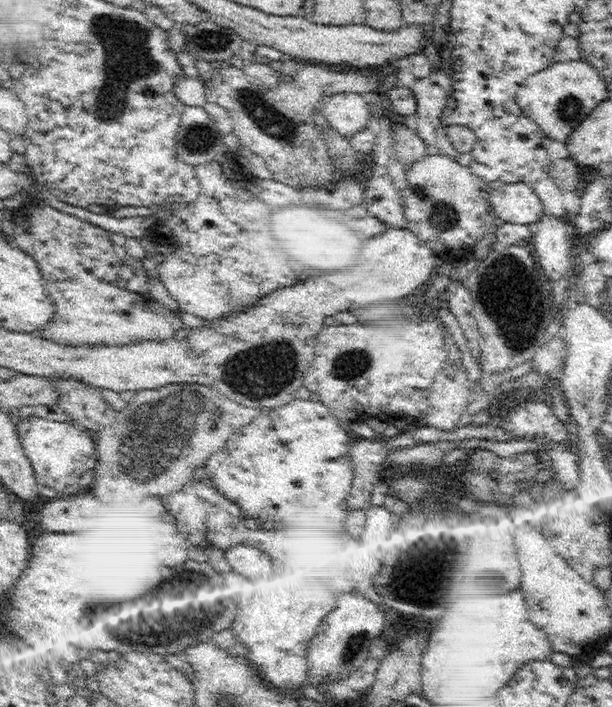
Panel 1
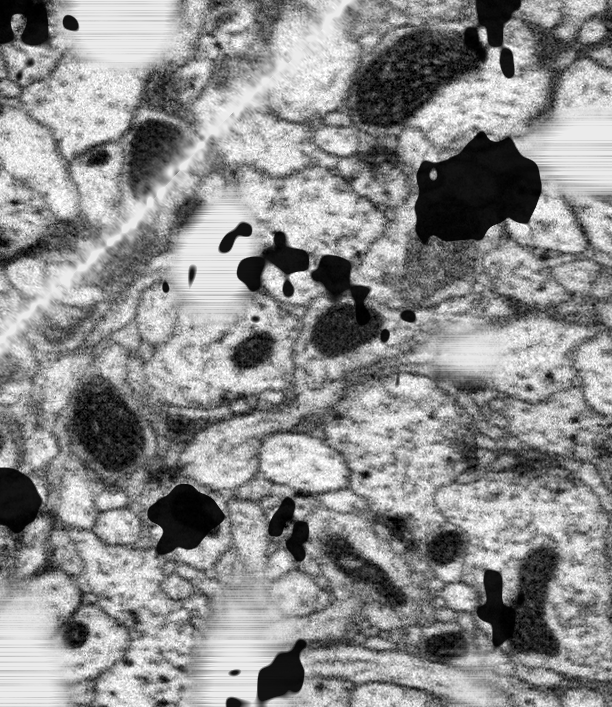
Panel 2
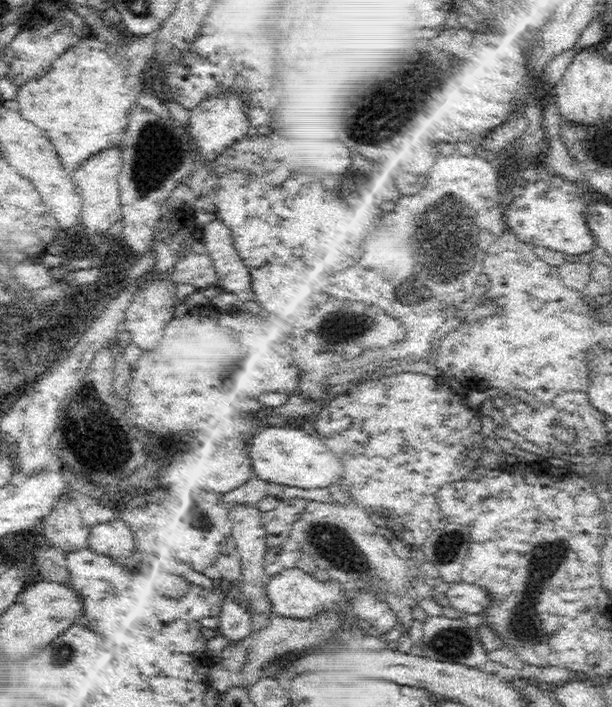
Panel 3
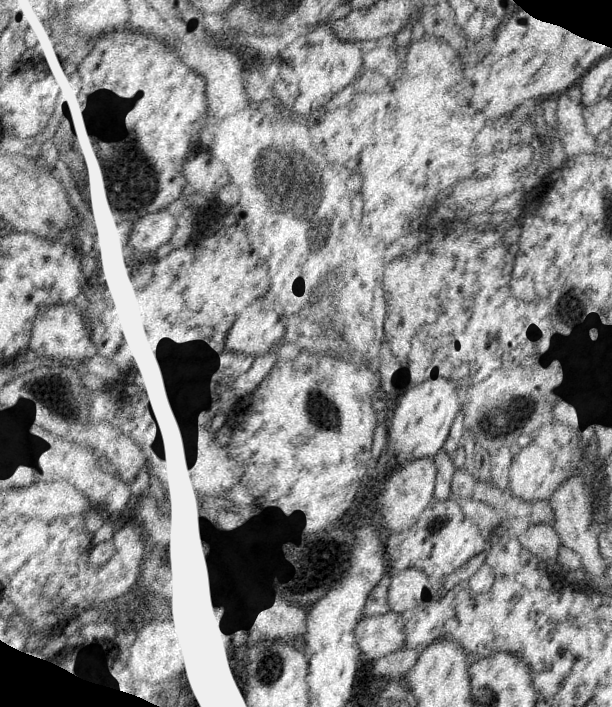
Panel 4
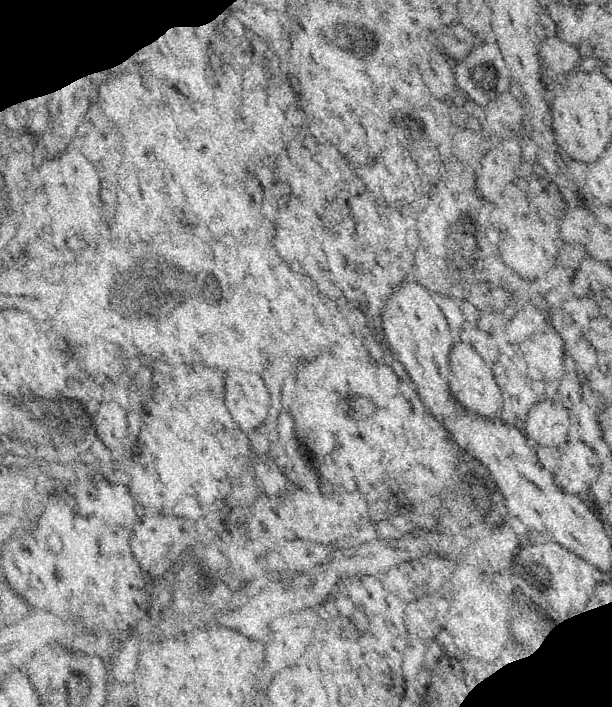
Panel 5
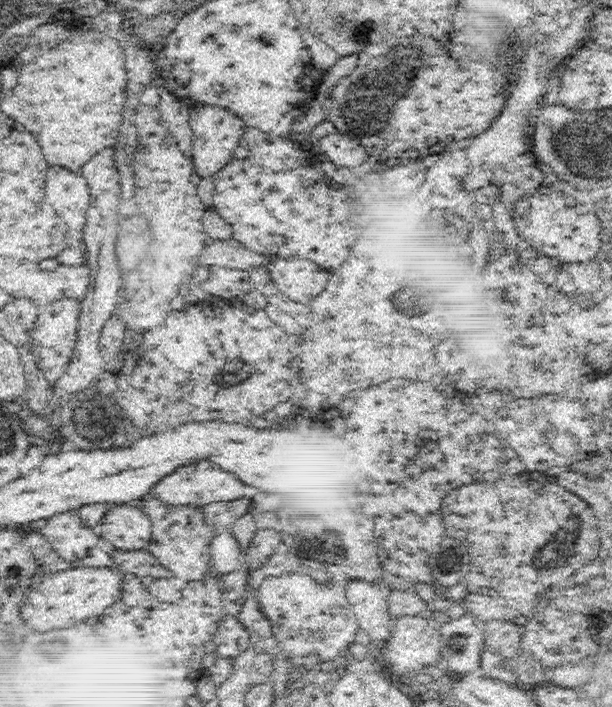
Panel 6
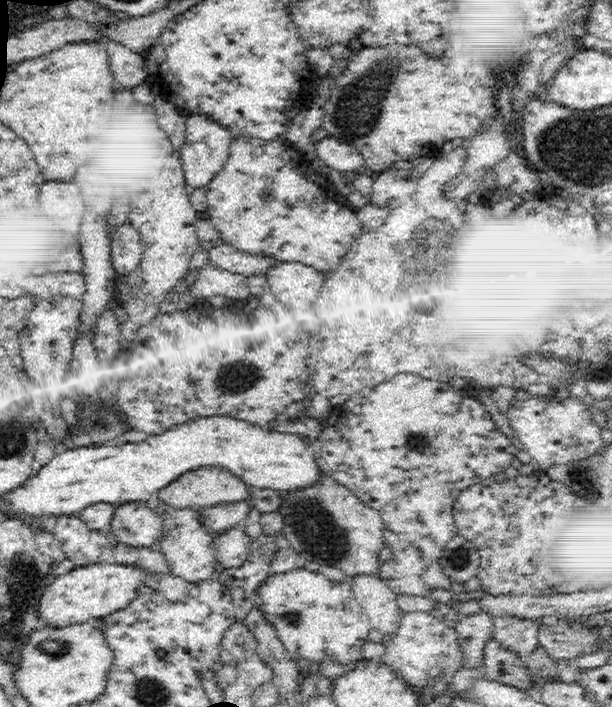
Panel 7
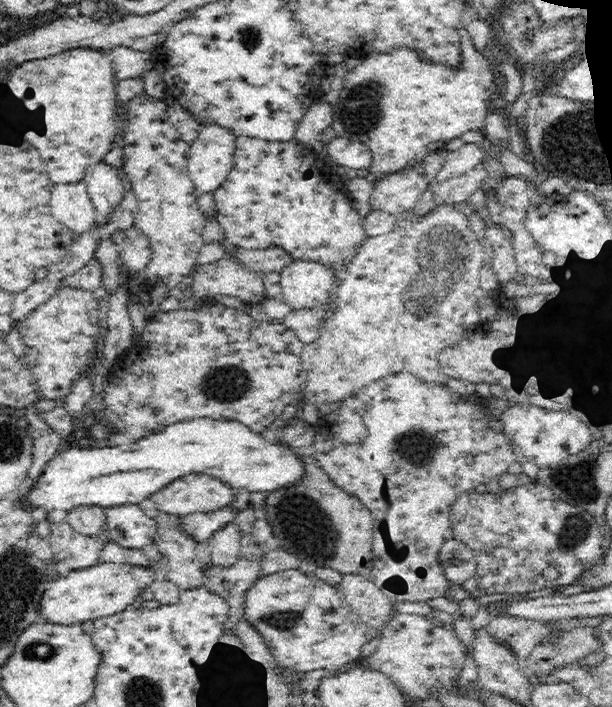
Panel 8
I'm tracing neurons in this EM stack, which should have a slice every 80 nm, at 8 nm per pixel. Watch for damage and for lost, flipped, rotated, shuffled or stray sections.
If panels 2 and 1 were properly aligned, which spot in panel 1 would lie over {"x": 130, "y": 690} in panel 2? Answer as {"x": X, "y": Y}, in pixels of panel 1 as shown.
{"x": 524, "y": 41}

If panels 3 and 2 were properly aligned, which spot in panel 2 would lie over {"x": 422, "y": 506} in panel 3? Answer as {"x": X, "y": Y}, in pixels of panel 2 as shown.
{"x": 423, "y": 507}

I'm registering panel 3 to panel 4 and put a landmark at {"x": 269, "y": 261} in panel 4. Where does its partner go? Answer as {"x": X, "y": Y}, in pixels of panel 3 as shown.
{"x": 362, "y": 255}

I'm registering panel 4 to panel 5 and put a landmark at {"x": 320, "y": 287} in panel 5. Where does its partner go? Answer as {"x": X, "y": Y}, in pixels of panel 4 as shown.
{"x": 388, "y": 322}

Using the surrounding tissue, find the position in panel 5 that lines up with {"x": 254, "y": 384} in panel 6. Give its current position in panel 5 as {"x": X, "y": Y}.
{"x": 358, "y": 383}

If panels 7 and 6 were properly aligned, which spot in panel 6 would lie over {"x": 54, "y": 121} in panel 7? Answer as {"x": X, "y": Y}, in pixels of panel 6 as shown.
{"x": 62, "y": 119}

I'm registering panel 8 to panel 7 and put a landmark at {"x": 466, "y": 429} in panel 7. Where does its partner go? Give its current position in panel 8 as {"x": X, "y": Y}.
{"x": 458, "y": 431}

